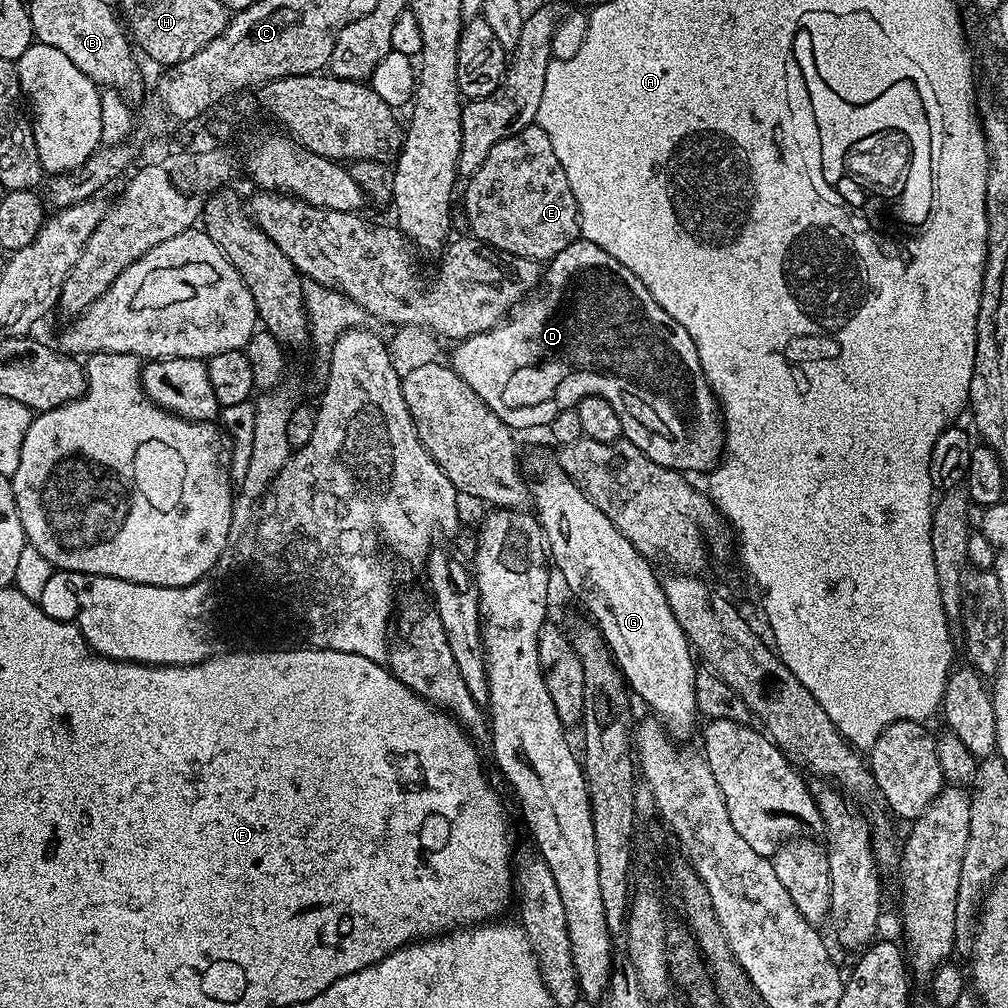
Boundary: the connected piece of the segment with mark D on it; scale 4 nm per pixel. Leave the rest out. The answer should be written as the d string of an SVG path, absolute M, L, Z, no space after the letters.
M583 238L576 239L570 246L566 246L566 250L562 250L562 254L547 261L542 272L542 280L545 285L548 283L548 289L541 296L532 294L521 299L510 315L499 324L495 324L482 334L474 334L459 341L453 347L456 349L452 352L450 367L459 374L462 382L466 382L466 386L470 386L470 390L474 390L474 394L478 394L478 398L482 398L482 402L486 402L486 406L490 406L490 410L498 414L501 422L513 430L540 428L543 424L544 427L551 425L552 419L558 413L567 408L575 408L582 398L601 396L606 398L606 402L610 402L610 406L614 406L614 411L618 413L624 431L623 439L638 446L638 450L642 450L642 454L646 454L650 462L663 468L674 468L677 472L685 474L693 474L692 472L704 474L715 468L724 455L724 421L720 402L712 393L710 382L706 382L706 374L702 374L702 362L698 362L698 346L694 346L694 338L690 338L685 328L678 326L678 322L674 322L674 318L670 318L670 314L666 314L666 310L662 310L662 306L654 302L650 290L646 290L644 283L630 270L626 270L626 266L622 266L618 258L610 258L610 254L602 250L602 246L594 246L594 242Z

